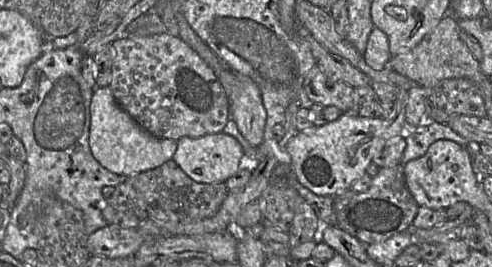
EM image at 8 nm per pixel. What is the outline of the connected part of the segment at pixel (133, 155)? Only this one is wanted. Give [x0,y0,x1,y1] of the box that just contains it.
[89,87,177,177]

